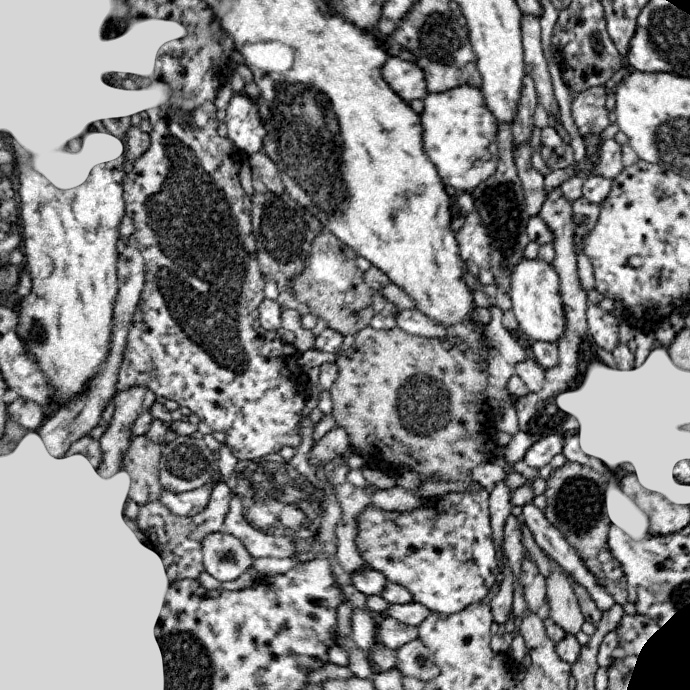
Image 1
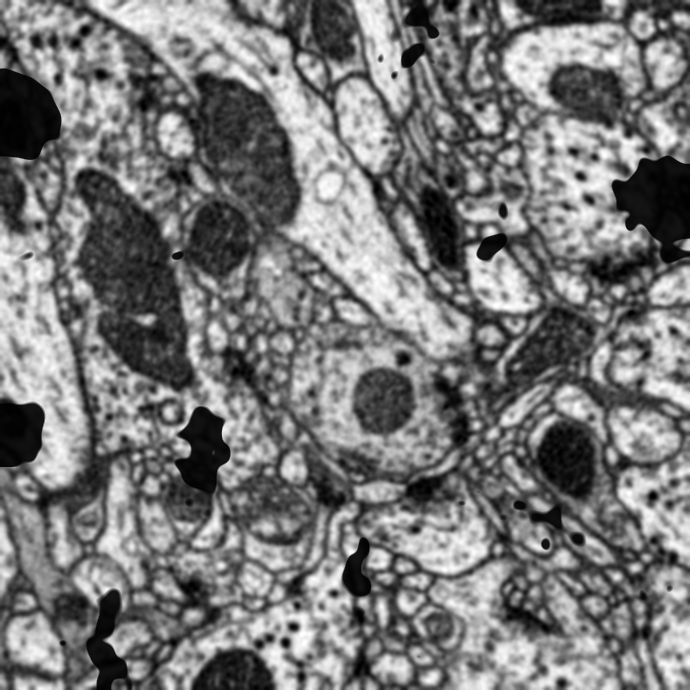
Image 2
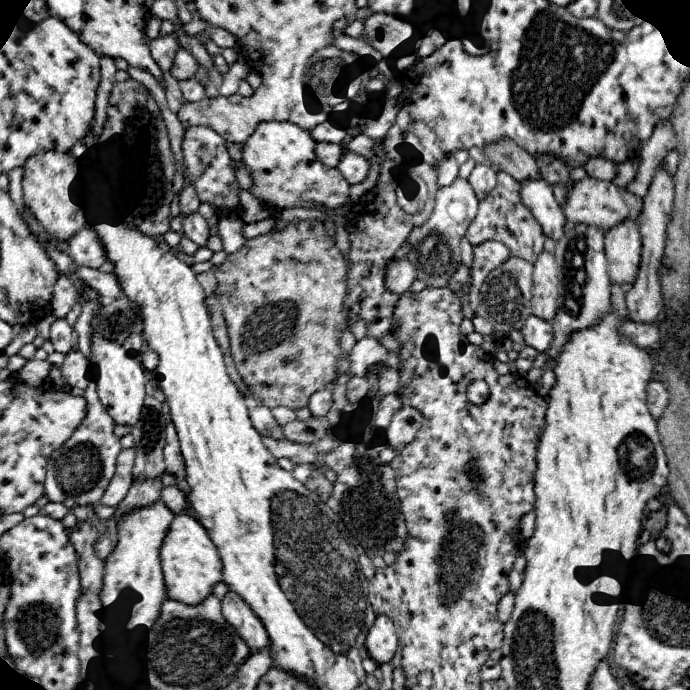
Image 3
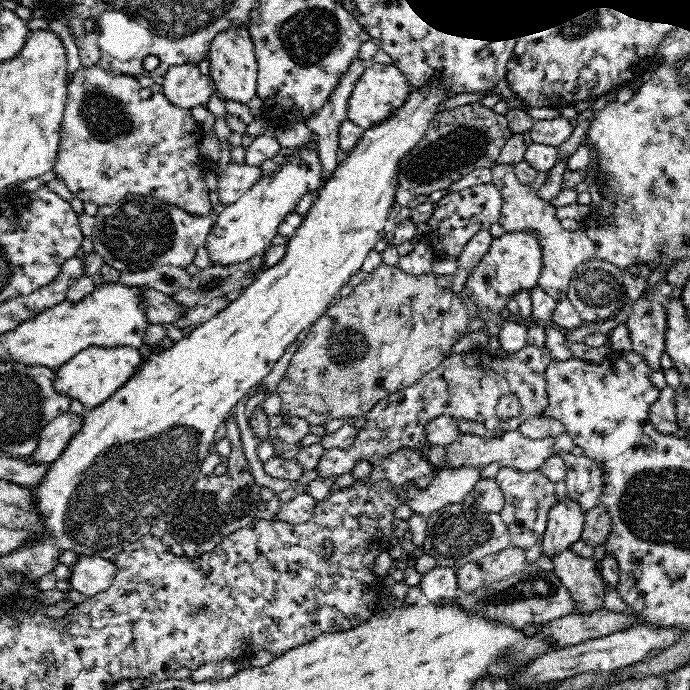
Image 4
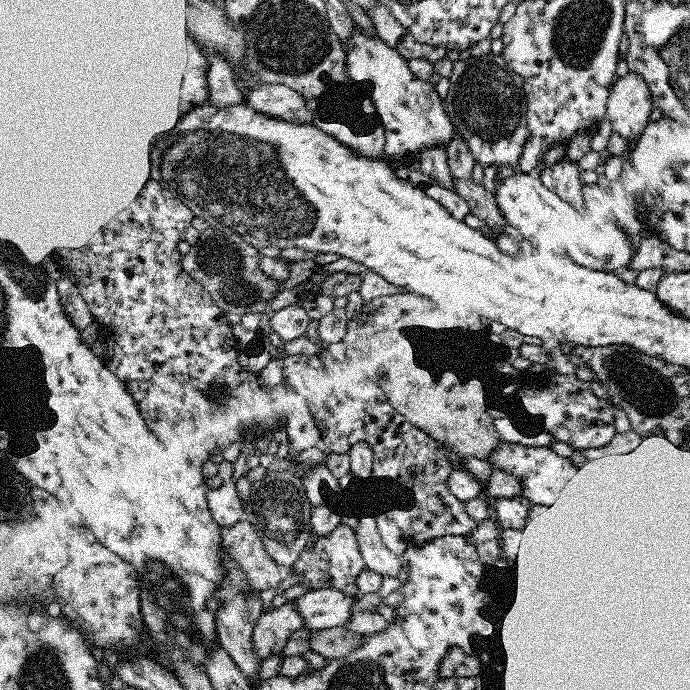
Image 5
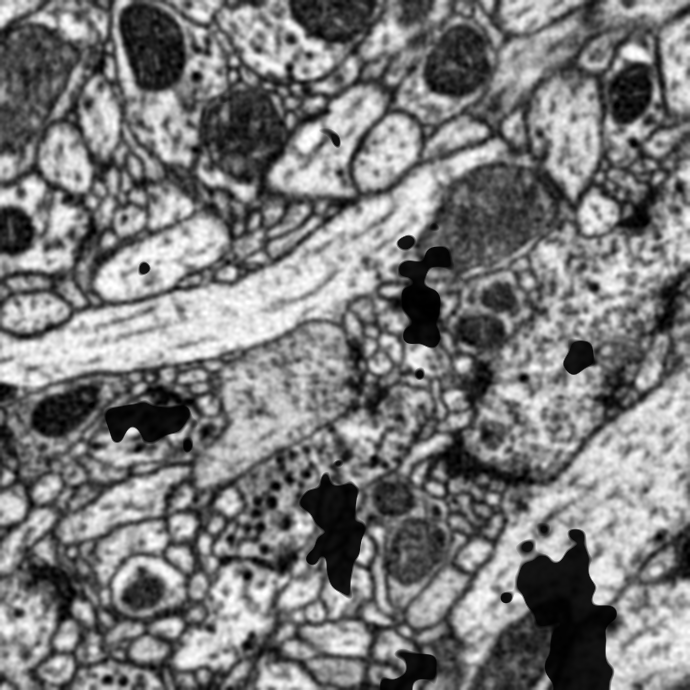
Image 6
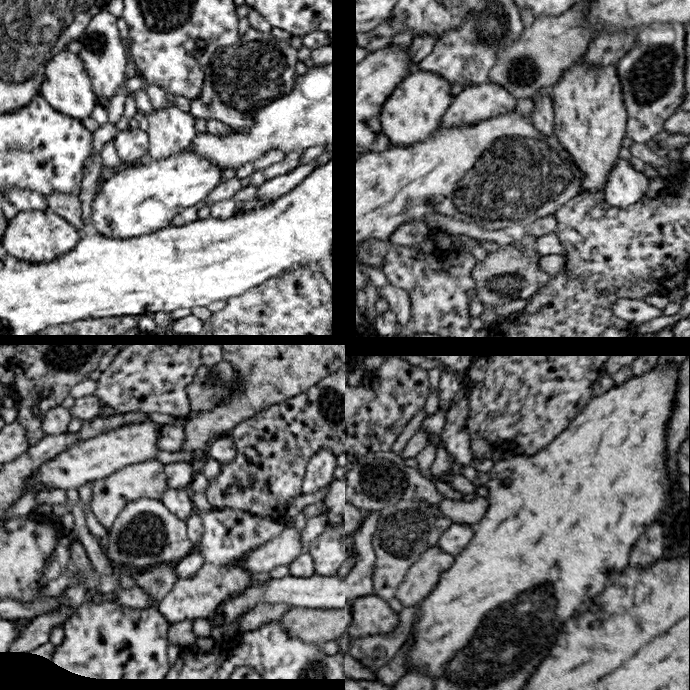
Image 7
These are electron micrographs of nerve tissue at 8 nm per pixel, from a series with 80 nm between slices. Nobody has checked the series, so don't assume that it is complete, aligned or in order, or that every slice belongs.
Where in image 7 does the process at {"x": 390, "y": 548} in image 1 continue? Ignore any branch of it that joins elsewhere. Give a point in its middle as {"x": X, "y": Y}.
{"x": 133, "y": 445}

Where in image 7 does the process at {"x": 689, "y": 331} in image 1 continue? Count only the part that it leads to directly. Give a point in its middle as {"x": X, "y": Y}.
{"x": 67, "y": 86}

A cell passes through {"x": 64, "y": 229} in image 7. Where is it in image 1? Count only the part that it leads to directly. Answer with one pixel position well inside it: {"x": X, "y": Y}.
{"x": 658, "y": 510}

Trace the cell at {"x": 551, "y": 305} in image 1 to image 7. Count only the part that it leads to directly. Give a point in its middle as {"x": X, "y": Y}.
{"x": 148, "y": 198}

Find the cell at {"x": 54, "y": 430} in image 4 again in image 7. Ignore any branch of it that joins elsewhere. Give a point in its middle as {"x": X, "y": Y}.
{"x": 476, "y": 102}

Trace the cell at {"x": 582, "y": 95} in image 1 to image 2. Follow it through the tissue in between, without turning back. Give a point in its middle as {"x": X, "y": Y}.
{"x": 478, "y": 76}

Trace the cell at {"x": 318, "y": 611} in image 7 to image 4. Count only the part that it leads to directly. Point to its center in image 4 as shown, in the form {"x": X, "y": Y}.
{"x": 597, "y": 525}

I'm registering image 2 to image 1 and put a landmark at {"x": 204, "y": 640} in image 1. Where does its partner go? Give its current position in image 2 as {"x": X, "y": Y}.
{"x": 256, "y": 659}

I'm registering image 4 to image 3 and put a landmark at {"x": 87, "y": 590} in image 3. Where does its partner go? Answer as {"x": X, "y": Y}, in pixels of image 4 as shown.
{"x": 30, "y": 298}

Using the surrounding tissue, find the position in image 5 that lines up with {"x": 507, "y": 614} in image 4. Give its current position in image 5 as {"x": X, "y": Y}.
{"x": 210, "y": 580}

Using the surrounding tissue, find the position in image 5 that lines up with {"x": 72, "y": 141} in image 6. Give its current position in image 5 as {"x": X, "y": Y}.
{"x": 660, "y": 133}

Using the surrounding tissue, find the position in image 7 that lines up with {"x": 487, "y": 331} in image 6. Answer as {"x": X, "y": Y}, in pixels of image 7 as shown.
{"x": 504, "y": 286}

